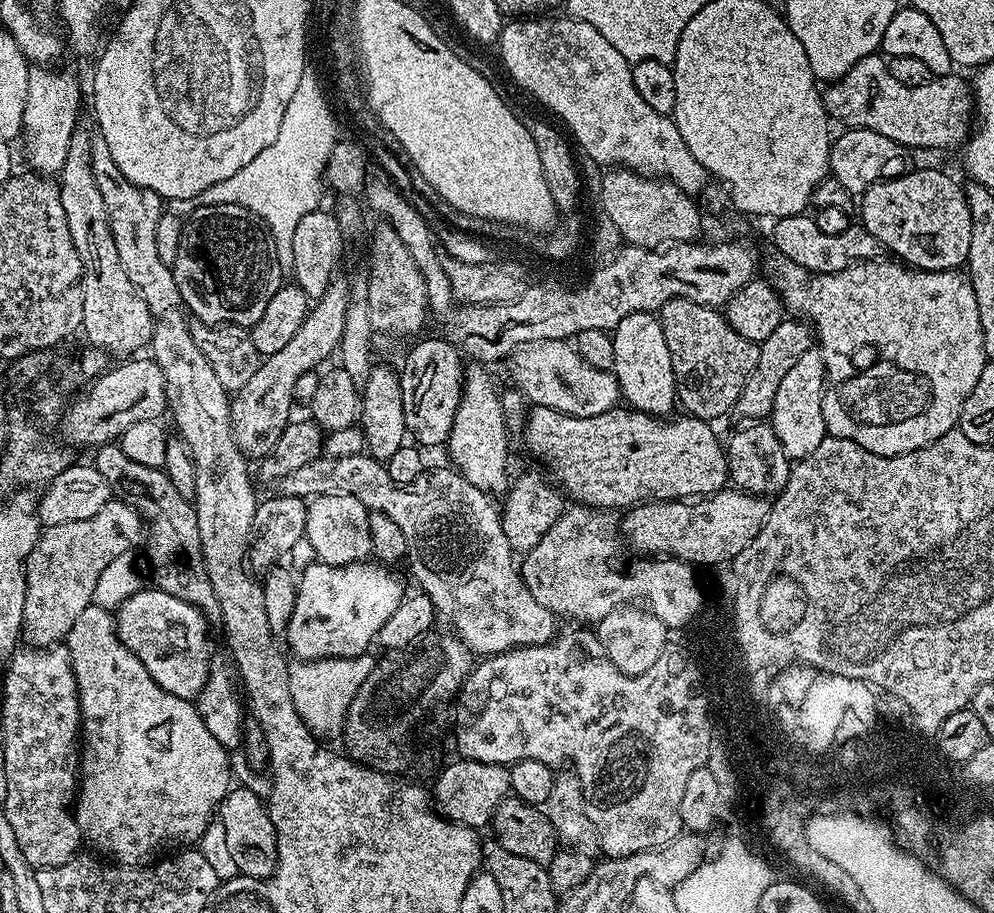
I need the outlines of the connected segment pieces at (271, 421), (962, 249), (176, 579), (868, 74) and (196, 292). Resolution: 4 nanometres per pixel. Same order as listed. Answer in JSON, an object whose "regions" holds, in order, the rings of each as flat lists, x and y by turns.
{"regions":[[[337,276,309,309,298,333,277,353,265,357,254,372,254,378,250,378,250,382,246,382,246,386,231,397,232,433,245,457,263,458,270,454,270,450,274,450,274,442,282,438,282,430,293,419,294,386,298,378,302,378,304,373,315,371,328,356,335,355,345,330,351,301,349,281]],[[920,168,904,172,869,184,868,189,859,197,859,223,867,232,874,234,881,249,888,248,893,257,899,258,905,265,922,272,950,272,960,270,967,265,970,254,970,206,963,187,959,188,950,177,936,168]],[[119,443,101,444,95,449,94,466,110,486,113,497,128,504,146,522,146,539,143,551,148,551,148,564,152,567,151,583,174,598,182,598,197,608,209,625,222,625,218,600,214,598,214,586,210,586,210,574,206,574,206,562,202,558,202,538,198,534,198,518,193,501,182,498,174,488,166,472,142,466,134,462,130,454,120,449]],[[873,54,862,58,842,79,823,89,824,110,845,129,869,128,896,144,912,148,956,148,967,141,974,120,974,96,970,84,957,74,938,76,922,86,902,86,890,74,888,60]],[[200,204,184,220,178,258,170,267,185,309,199,323,213,326,236,324,251,329,282,286,272,233,254,213,237,204]]]}

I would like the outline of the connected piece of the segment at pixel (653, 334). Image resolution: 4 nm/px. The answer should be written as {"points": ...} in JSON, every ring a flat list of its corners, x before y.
{"points":[[635,312,626,314,618,326,611,329,612,345,614,346,614,358,611,371,614,373,621,397,638,412,645,412,651,416,667,417,673,407,677,407,676,379,674,378,674,366,670,366,670,350,666,347,666,334,662,334,659,315,651,312]]}

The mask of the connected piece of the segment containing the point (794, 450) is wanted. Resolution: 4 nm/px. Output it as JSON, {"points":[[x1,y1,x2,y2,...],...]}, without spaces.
{"points":[[819,347,806,350,798,359,786,378,779,383,778,392,774,396,770,423,774,434,778,434,778,442,782,442,782,450,789,461,795,462,806,458,824,440,826,429,822,402,824,401,824,359]]}

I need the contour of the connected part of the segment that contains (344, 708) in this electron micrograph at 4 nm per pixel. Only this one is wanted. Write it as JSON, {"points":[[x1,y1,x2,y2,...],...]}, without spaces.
{"points":[[365,654,354,658,338,658,337,660,313,660,296,662,290,667,290,695,294,697,294,706,306,722,306,726,317,737,340,736,344,730,344,719,350,710,350,702,358,694,358,690,366,678,378,667,377,661]]}

